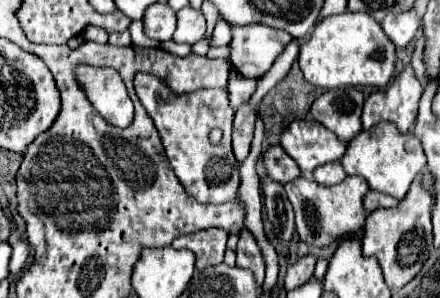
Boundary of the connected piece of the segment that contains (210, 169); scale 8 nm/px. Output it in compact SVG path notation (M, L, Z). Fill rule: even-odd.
M137 74L135 90L141 104L149 110L149 116L159 130L169 164L187 194L201 204L223 204L233 200L239 188L239 164L231 150L235 110L229 106L227 90L199 90L177 98L151 74ZM211 128L223 130L223 140L217 146L209 142Z

